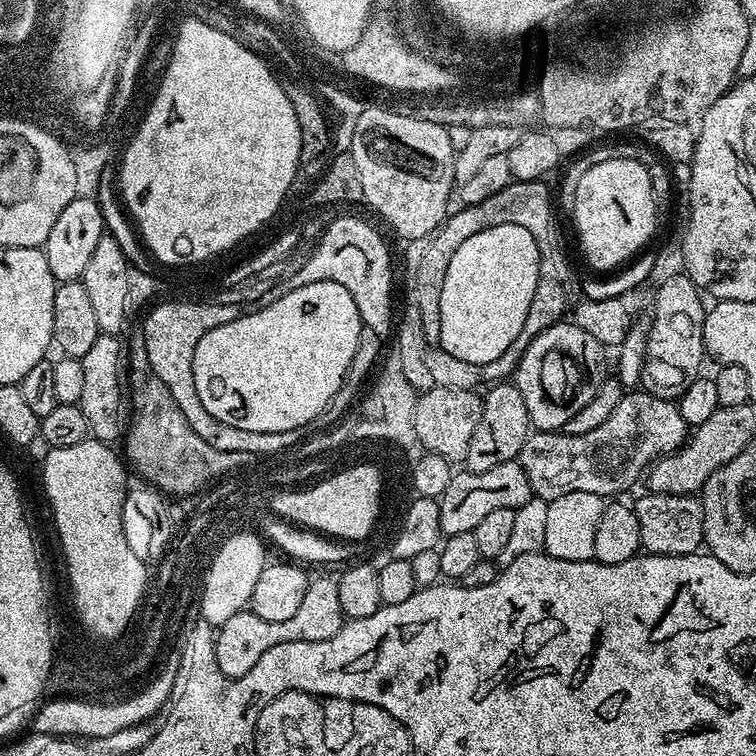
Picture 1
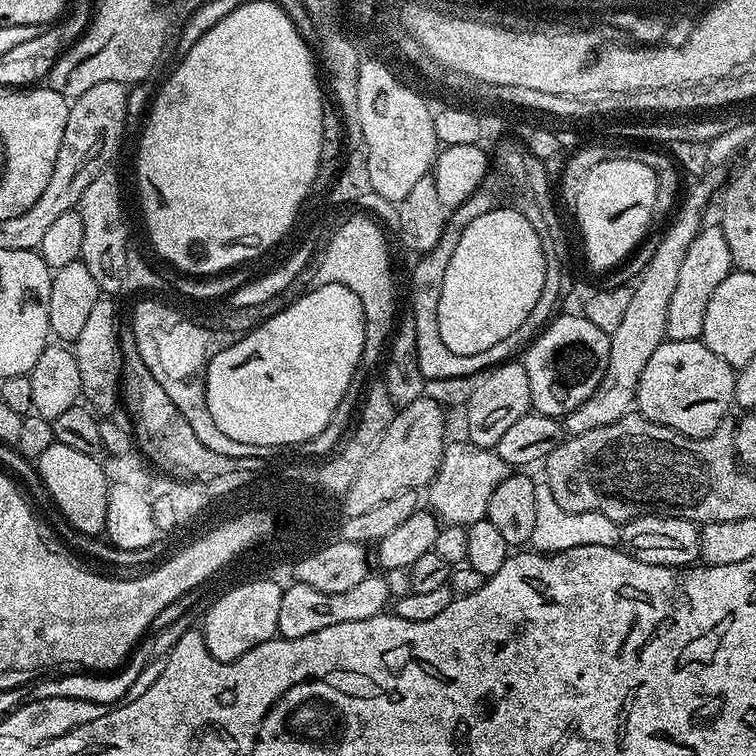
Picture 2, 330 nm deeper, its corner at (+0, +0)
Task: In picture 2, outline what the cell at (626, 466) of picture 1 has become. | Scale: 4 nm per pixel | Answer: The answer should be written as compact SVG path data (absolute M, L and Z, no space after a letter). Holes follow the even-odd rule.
M467 442L445 443L436 477L426 489L427 507L444 524L473 524L487 517L490 497L494 495L494 490L498 490L498 482L502 482L508 475L510 465L502 462L493 449L479 448Z

